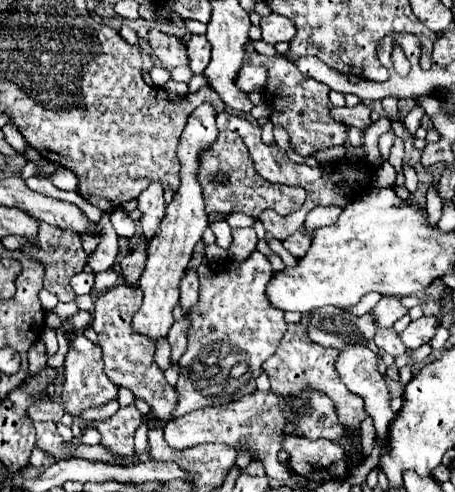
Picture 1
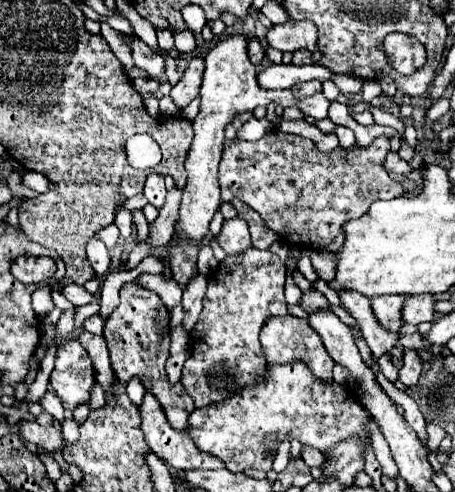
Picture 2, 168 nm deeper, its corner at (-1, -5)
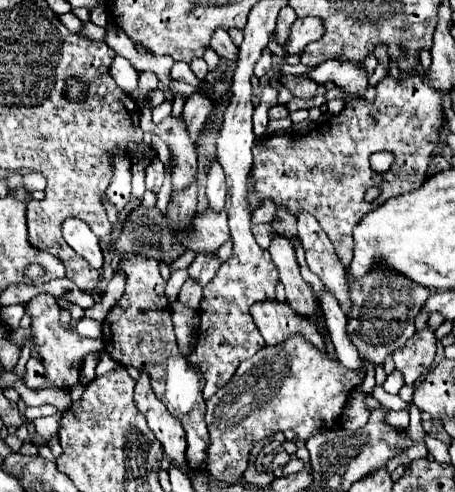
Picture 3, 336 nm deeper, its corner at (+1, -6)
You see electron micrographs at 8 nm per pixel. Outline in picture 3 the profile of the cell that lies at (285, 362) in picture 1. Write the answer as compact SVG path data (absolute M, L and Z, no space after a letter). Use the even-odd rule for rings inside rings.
M279 300L257 302L257 304L253 304L251 316L267 344L279 344L293 334L303 334L319 350L325 348L323 336L319 334L315 324L311 320L307 320L305 316L297 314L289 306L289 302L279 302Z

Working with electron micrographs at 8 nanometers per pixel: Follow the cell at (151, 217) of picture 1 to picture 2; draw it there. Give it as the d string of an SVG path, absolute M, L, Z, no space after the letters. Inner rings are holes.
M151 173L145 181L145 189L143 189L143 195L147 197L147 201L155 207L155 209L161 209L163 207L163 201L165 201L165 183L163 183L163 175L157 175L157 173Z

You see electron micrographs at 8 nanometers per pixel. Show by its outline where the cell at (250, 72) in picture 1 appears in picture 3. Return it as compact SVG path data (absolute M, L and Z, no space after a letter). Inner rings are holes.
M329 60L329 62L315 66L307 76L313 78L315 82L319 82L319 84L335 82L339 88L349 90L353 96L361 96L361 92L369 84L369 76L367 76L365 66L363 64L353 66L353 62Z

